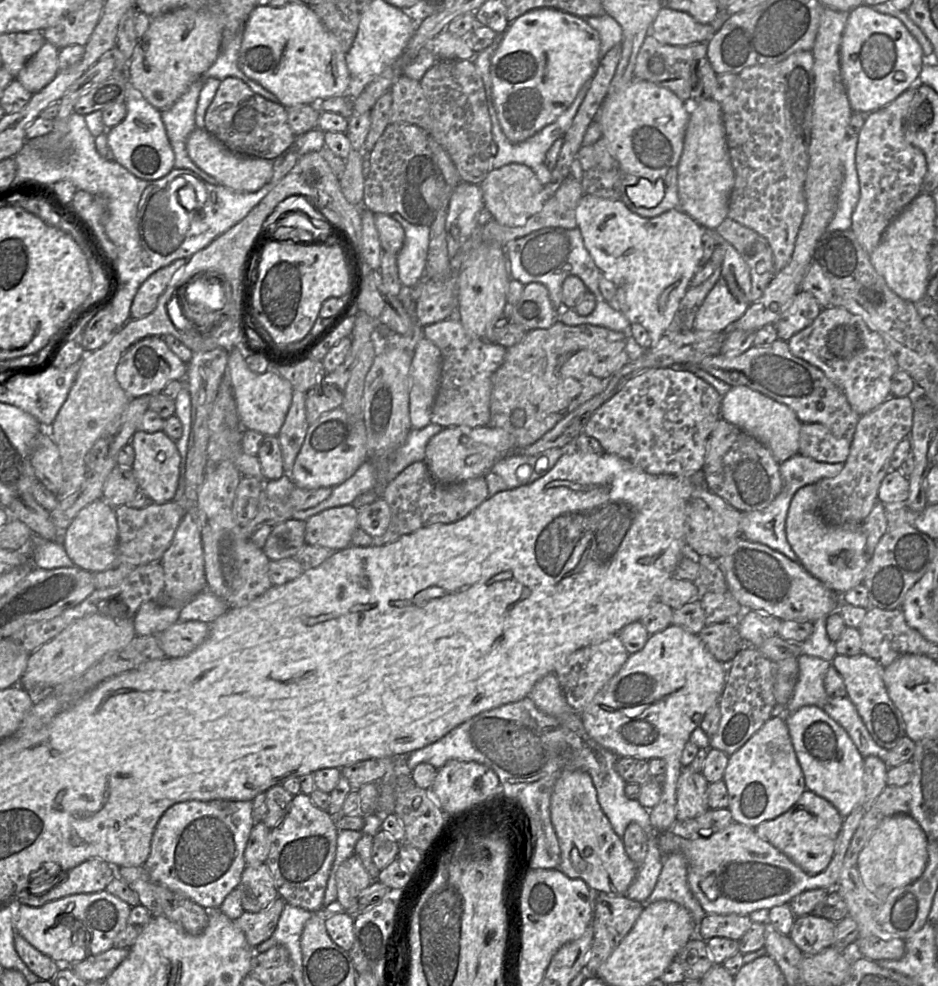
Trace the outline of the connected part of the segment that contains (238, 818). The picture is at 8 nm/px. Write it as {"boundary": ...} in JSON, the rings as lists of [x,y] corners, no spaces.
{"boundary":[[[194,800],[194,801],[185,801],[185,802],[174,804],[170,808],[168,808],[160,818],[152,837],[150,854],[143,866],[149,878],[153,882],[161,884],[172,891],[182,894],[183,896],[189,898],[190,900],[199,904],[200,906],[204,907],[207,910],[218,909],[218,907],[222,904],[226,896],[238,886],[242,872],[247,866],[244,858],[244,852],[253,827],[254,827],[254,818],[253,818],[252,801],[232,801],[232,800],[195,801]]]}

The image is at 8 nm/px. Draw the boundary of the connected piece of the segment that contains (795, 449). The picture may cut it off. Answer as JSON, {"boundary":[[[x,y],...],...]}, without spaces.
{"boundary":[[[733,386],[722,397],[721,418],[758,439],[769,449],[778,463],[799,453],[802,422],[794,411],[748,386]]]}

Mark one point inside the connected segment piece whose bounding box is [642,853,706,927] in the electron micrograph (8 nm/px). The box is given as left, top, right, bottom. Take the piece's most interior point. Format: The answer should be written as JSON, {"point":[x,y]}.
{"point":[672,885]}

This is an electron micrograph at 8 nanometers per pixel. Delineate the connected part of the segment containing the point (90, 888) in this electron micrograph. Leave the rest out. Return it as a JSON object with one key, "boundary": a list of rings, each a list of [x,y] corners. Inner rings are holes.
{"boundary":[[[89,859],[69,870],[64,880],[45,893],[31,893],[22,896],[19,903],[40,907],[74,894],[95,893],[105,890],[117,876],[116,868],[101,859]]]}

